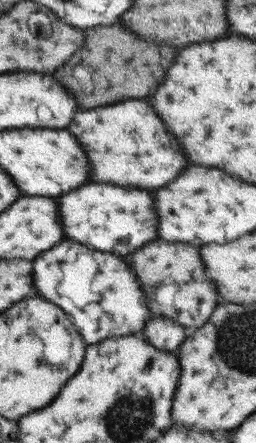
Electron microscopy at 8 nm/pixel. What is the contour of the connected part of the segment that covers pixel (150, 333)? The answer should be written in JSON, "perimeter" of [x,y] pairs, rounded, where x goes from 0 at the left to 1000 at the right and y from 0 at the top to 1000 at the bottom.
{"perimeter":[[[637,713],[582,722],[555,747],[566,767],[582,767],[613,788],[688,797],[723,761],[723,736]]]}

